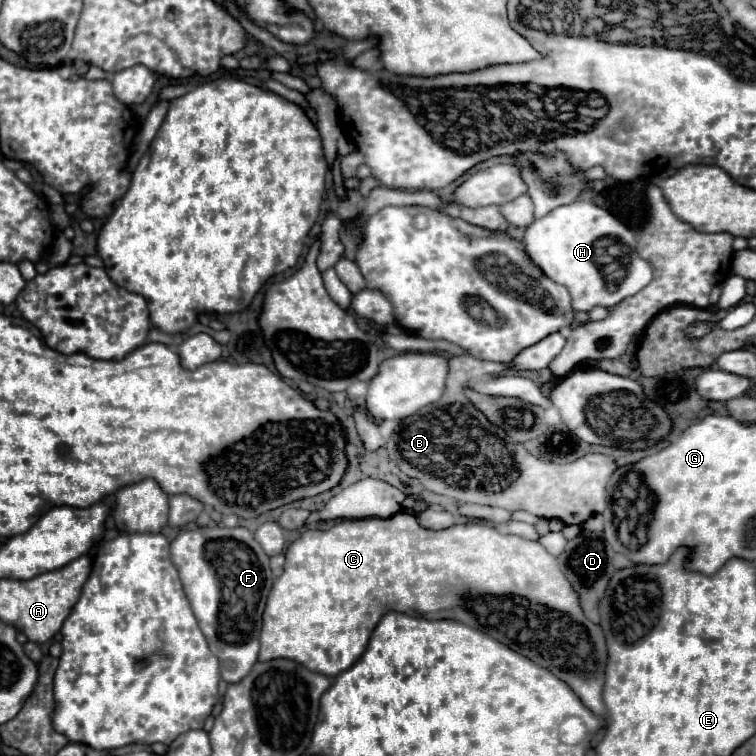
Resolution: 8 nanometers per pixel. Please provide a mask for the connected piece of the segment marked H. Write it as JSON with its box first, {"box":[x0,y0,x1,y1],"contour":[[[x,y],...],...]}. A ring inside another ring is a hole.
{"box":[523,200,653,312],"contour":[[[591,200],[565,204],[551,210],[543,218],[537,218],[531,226],[527,226],[523,242],[529,258],[553,282],[569,290],[575,310],[589,312],[595,306],[611,308],[623,298],[637,294],[653,278],[649,262],[639,258],[637,250],[617,250],[635,248],[635,232]]]}

